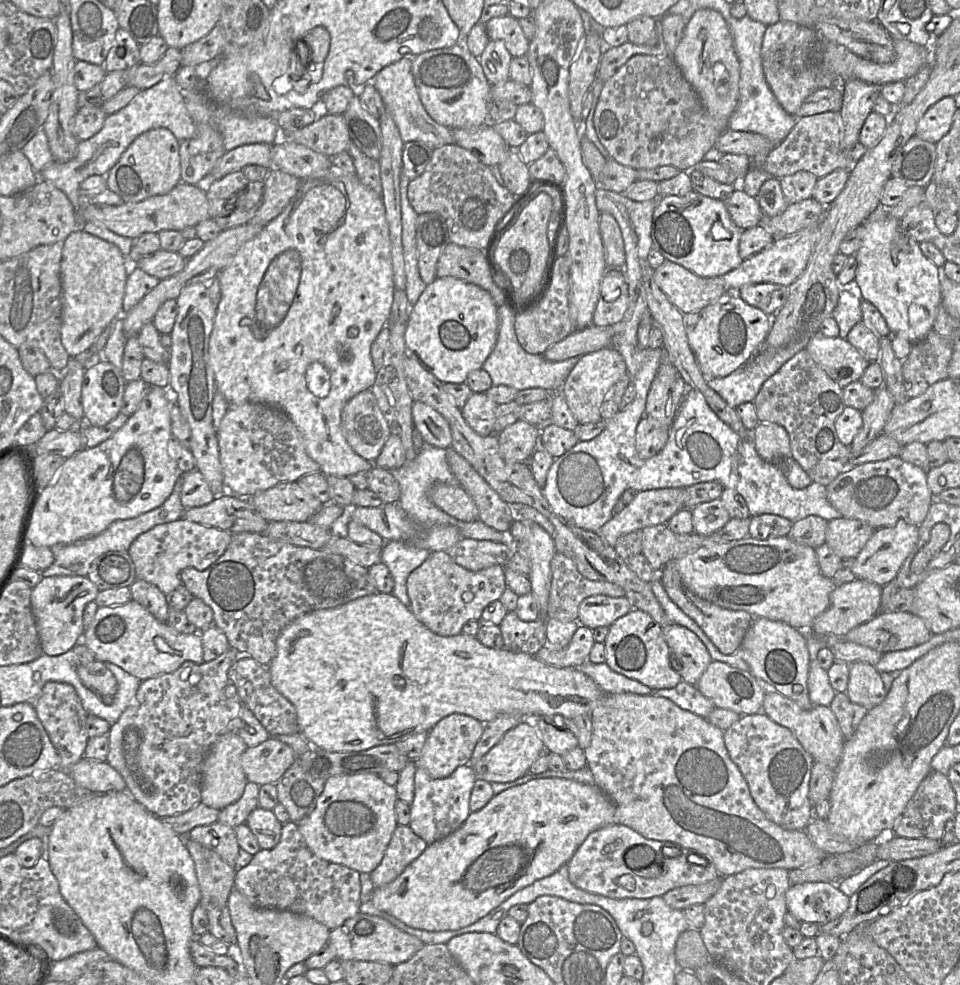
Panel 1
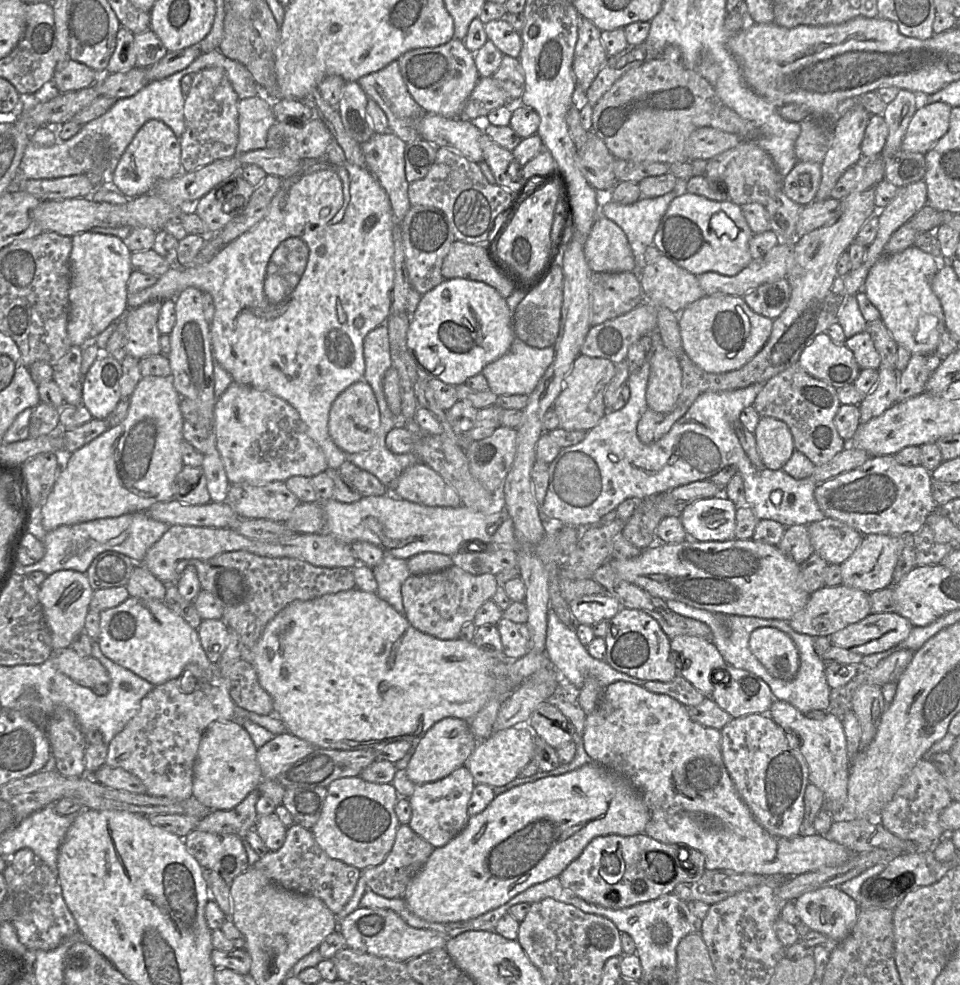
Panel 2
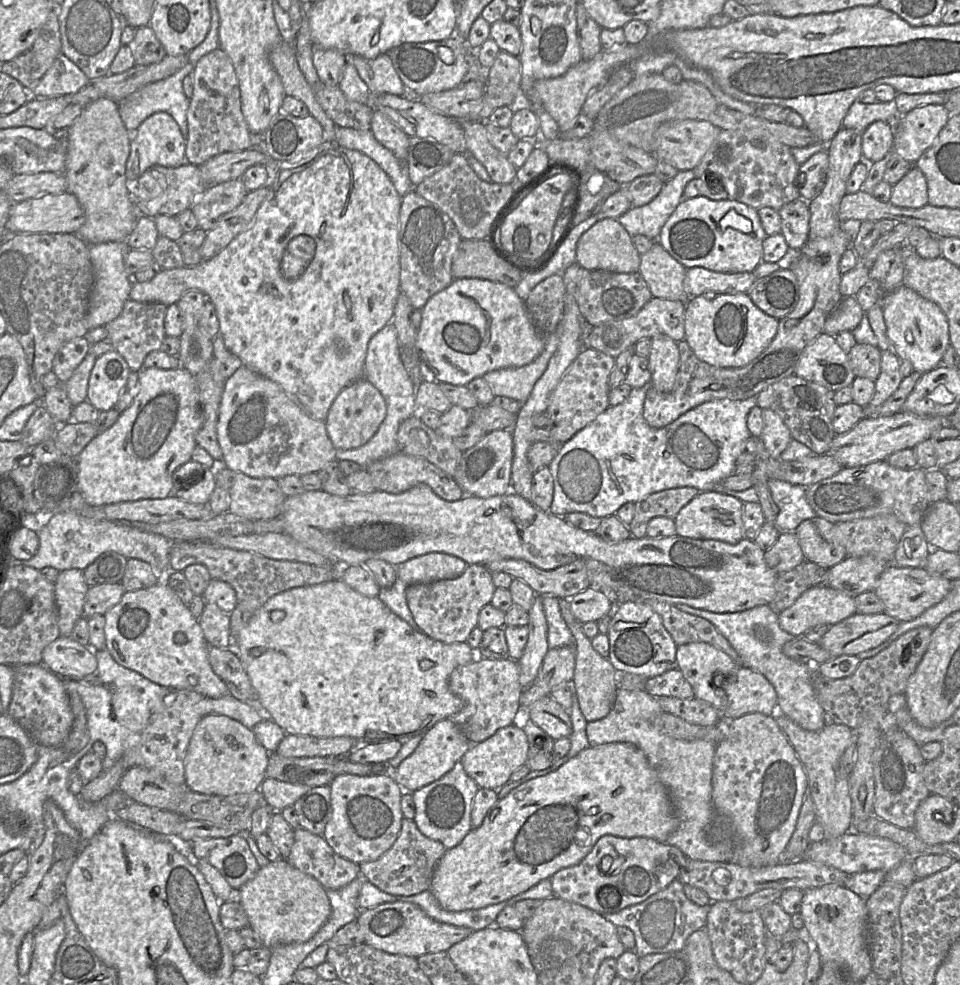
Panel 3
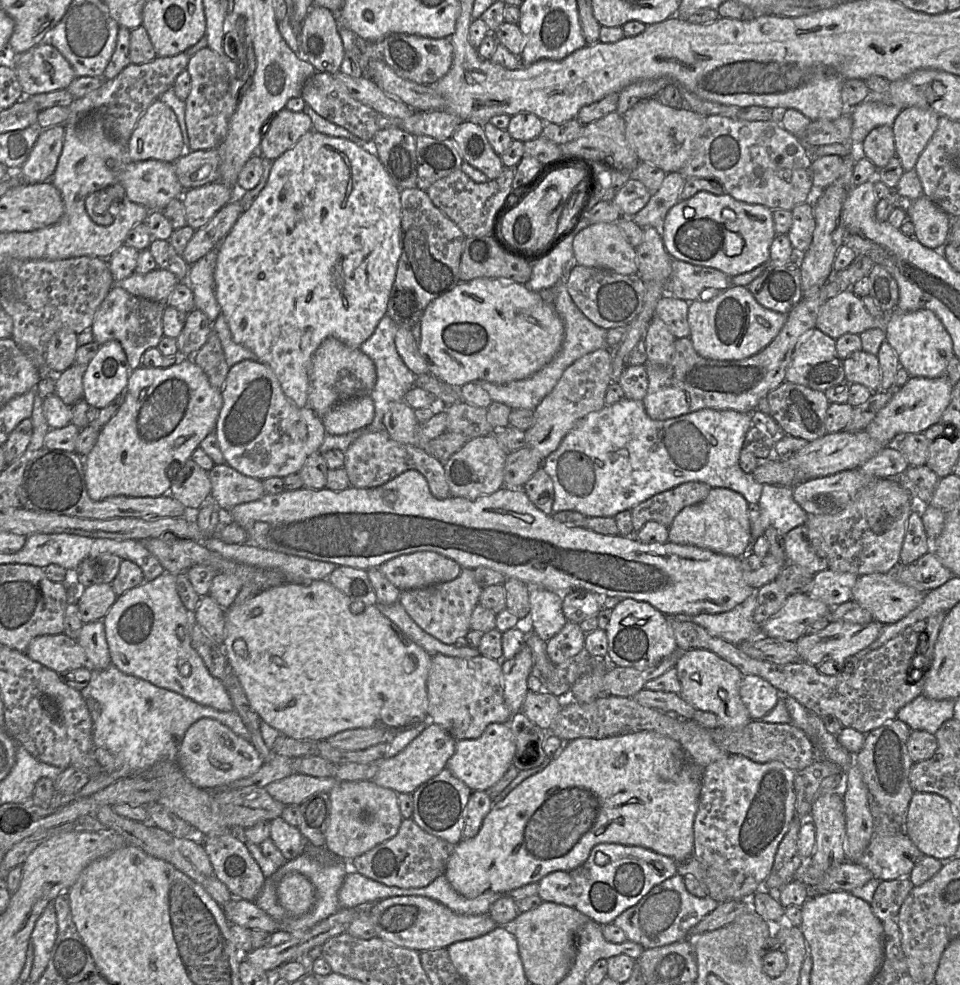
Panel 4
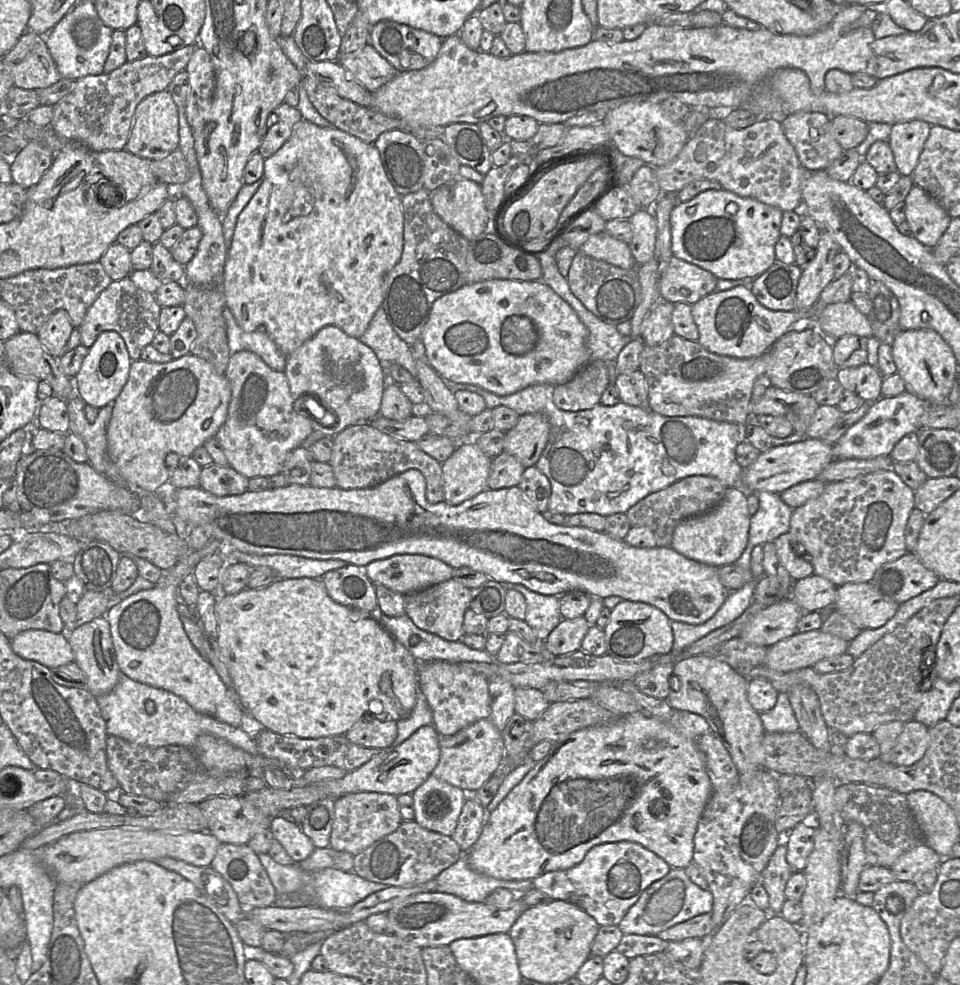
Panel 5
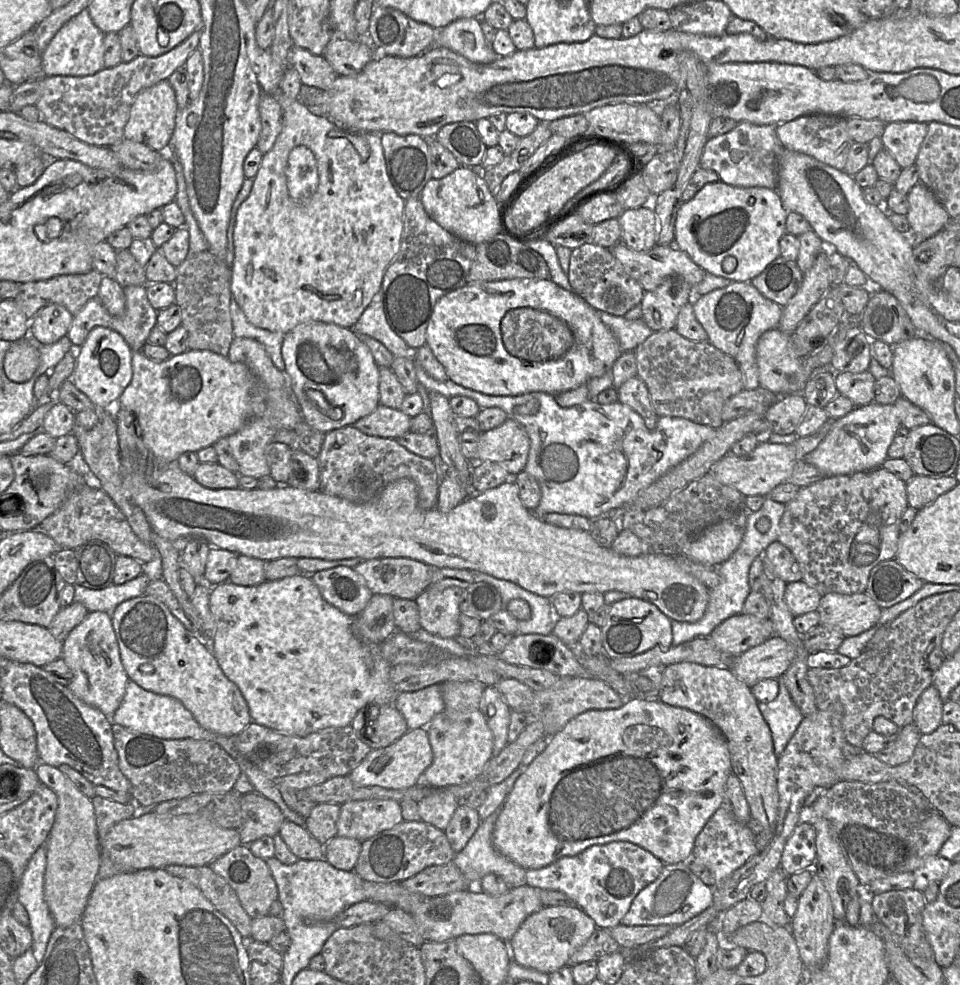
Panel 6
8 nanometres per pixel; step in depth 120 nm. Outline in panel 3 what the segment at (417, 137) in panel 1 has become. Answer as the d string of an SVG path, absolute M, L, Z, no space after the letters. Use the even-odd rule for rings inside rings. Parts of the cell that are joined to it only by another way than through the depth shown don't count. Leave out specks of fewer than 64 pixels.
M382 53L373 59L355 54L346 54L345 57L347 63L355 66L371 95L384 93L396 96L404 95L406 87L395 71L387 53Z

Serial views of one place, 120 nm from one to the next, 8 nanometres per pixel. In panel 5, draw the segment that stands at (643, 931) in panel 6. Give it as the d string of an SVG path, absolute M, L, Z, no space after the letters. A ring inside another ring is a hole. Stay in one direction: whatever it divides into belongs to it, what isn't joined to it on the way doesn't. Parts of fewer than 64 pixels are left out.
M711 912L676 924L658 933L656 936L668 942L683 941L688 938L709 939L714 931L715 927Z

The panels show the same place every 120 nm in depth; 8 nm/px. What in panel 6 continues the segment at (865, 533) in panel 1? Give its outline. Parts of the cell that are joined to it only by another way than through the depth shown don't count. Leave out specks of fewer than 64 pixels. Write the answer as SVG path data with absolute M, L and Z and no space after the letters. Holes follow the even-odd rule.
M779 541L771 543L765 550L762 558L763 564L766 563L767 565L769 565L774 574L781 580L783 580L786 584L803 581L802 572L798 561L796 560L792 552Z

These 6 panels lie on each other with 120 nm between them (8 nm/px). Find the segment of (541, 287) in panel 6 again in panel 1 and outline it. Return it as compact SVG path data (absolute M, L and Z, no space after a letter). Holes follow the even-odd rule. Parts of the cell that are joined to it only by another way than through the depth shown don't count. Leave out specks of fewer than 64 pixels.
M454 277L436 278L428 284L417 303L410 307L405 331L407 355L442 383L466 382L471 371L482 368L492 352L498 336L497 306L491 295L481 287Z

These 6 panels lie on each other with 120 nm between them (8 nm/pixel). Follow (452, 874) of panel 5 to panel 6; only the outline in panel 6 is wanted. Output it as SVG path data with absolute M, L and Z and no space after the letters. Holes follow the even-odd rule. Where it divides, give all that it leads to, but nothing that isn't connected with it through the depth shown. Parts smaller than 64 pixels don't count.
M500 809L481 820L468 844L453 859L454 864L471 882L471 892L482 891L481 880L491 873L502 877L509 888L527 885L526 870L499 853L492 843L499 812Z

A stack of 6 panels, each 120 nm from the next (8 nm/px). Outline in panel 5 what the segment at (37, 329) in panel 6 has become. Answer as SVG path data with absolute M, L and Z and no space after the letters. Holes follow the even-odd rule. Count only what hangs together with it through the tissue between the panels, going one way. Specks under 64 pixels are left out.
M60 309L42 326L37 337L47 353L59 359L65 354L65 346L73 329L69 314Z

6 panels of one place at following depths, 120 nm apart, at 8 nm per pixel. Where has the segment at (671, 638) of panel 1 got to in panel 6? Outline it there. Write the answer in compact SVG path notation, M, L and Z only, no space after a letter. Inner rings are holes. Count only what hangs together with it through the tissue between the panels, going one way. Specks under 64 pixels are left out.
M680 662L680 663L675 663L675 664L665 666L658 699L667 705L674 706L674 707L686 708L688 710L691 710L695 713L698 713L698 714L704 716L709 721L711 721L718 728L718 730L721 732L721 734L724 736L724 738L727 741L728 749L730 752L733 773L736 775L736 777L739 779L739 781L742 785L744 795L746 797L746 800L747 800L747 803L749 806L750 824L752 825L752 827L754 828L754 830L756 832L756 834L755 834L755 842L756 842L756 836L758 834L758 829L765 829L768 827L768 825L772 826L775 821L775 813L778 813L778 804L779 804L779 794L778 794L778 790L777 790L778 758L774 751L771 730L769 728L769 725L765 721L764 717L762 716L762 714L759 711L758 701L752 694L751 688L748 685L746 685L743 681L741 681L739 678L737 678L735 676L735 674L728 667L706 666L706 665L690 663L690 662Z

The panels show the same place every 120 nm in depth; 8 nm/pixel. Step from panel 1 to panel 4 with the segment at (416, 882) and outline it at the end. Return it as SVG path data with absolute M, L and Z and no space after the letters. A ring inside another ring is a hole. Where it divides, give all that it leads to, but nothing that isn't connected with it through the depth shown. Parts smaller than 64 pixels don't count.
M639 731L601 739L580 737L567 741L567 743L562 741L561 746L553 756L554 758L550 760L544 770L525 779L510 791L503 800L492 805L476 836L462 839L455 845L454 851L447 862L444 875L459 894L467 898L477 898L484 894L508 892L530 883L538 883L543 877L554 871L571 871L581 866L588 859L592 848L600 843L640 846L670 857L677 863L681 863L692 856L694 848L693 825L702 787L703 769L689 759L679 742L654 731Z

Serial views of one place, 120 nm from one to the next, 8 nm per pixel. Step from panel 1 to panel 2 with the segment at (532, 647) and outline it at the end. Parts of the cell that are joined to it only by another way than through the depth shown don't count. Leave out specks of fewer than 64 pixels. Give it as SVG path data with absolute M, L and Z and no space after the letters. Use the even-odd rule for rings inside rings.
M503 617L496 626L503 645L503 659L517 660L530 651L530 633L526 623L515 623Z

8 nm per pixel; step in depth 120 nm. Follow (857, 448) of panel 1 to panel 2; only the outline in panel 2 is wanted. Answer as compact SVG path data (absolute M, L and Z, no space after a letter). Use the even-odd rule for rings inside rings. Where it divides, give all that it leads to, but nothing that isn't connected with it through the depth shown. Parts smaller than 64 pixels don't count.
M880 366L875 387L858 405L860 423L881 415L897 402L898 376L899 373L895 369Z

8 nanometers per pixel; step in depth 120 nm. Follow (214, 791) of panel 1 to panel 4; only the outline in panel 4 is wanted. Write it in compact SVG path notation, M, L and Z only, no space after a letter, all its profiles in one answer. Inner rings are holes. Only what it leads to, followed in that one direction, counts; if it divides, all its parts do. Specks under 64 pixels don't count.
M211 718L199 719L188 728L179 747L176 762L188 781L204 790L212 790L249 777L265 763L249 740Z

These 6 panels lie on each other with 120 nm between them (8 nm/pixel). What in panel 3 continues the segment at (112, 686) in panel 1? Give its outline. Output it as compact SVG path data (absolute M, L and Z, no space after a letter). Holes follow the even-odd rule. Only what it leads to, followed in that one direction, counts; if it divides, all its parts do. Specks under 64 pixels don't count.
M59 636L46 646L42 652L42 664L59 677L76 681L97 673L98 668L95 652L70 636Z

